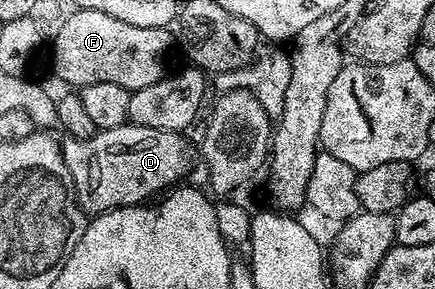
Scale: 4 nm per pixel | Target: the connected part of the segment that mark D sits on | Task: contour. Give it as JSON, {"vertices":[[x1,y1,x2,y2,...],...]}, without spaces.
{"vertices":[[130,122,125,123,123,127,97,130,96,135,89,139,65,138,62,143,64,164,66,169,70,169,76,200,84,210,85,216,95,217,104,211,113,211,119,207,144,205,155,200,161,193,175,188,181,182,179,179,188,171,188,147,184,144,184,138,179,131,146,129]]}

